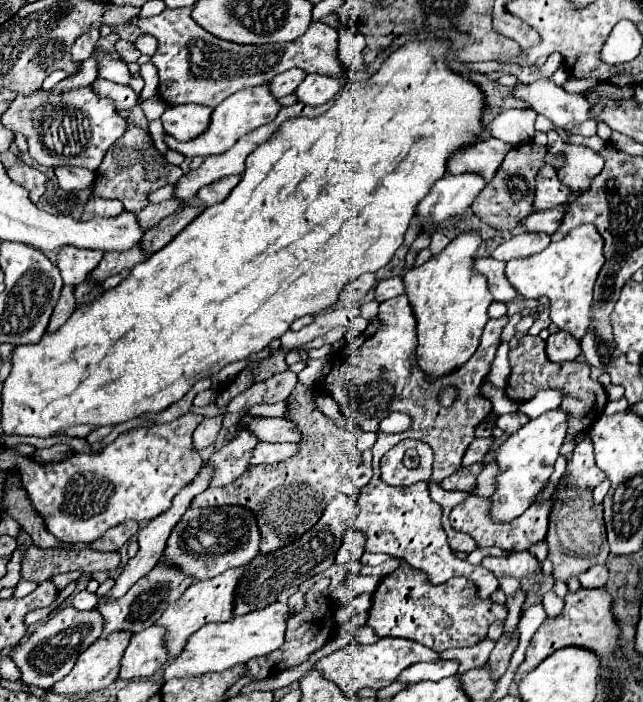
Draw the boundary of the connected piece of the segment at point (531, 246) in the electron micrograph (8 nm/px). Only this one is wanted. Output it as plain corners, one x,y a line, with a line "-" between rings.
520,233
498,245
494,251
488,253
488,257
498,261
510,261
516,257
530,257
534,253
540,253
550,243
550,237
544,233

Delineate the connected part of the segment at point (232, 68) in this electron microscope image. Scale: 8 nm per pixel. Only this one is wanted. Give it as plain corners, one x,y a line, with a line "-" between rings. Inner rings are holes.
192,7
164,9
156,17
140,17
138,25
144,33
158,39
158,51
150,57
150,63
154,63
154,67
158,69
158,95
168,105
200,103
214,109
232,93
244,87
270,83
272,77
292,67
328,77
342,77
344,73
344,65
338,55
338,31
320,21
312,21
310,29
296,41
244,47
222,41
202,29
192,19

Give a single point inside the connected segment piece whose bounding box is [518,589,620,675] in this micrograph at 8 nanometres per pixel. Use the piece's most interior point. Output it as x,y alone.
585,621

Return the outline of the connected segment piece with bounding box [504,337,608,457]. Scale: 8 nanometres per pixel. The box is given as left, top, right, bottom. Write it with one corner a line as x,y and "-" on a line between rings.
540,337
520,339
518,345
514,349
510,349
508,359
510,359
512,371
510,371
508,385
504,391
512,401
516,401
516,403
530,401
542,389
558,389
564,393
560,409
564,409
568,413
568,437
560,449
560,455
572,457
572,451
576,447
574,437
578,437
580,433
586,433
594,425
594,421
598,421
598,417
603,414
604,405
608,403
604,387
598,381
590,379
590,365
578,363
578,361
572,361
572,363
548,361
548,357
544,353
544,341

